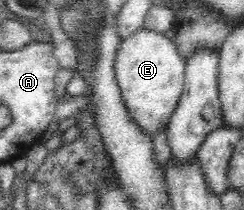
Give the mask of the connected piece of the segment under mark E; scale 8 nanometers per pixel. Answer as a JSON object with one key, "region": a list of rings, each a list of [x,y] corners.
{"region":[[[143,27],[121,40],[113,68],[129,116],[143,133],[153,136],[160,127],[167,127],[185,81],[185,61],[172,39],[167,39],[161,31]]]}

